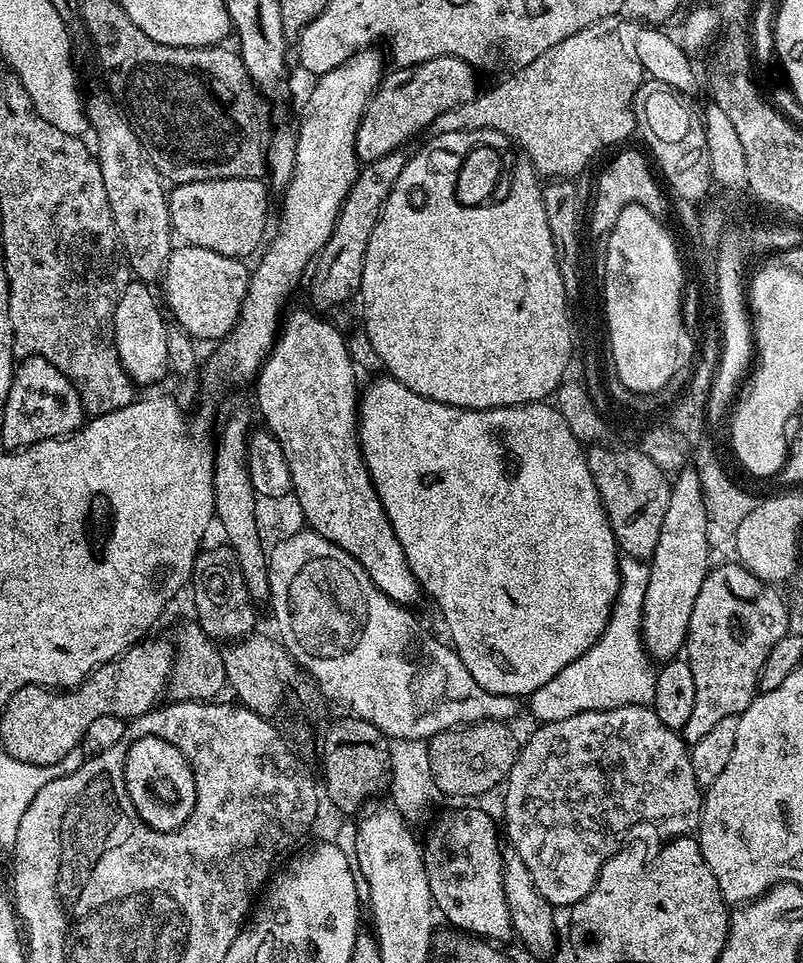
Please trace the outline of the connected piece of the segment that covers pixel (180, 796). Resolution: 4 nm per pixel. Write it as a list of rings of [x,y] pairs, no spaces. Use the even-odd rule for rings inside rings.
[[[157,736],[136,739],[128,745],[124,781],[144,824],[156,832],[174,832],[183,826],[197,801],[192,764],[173,743]]]

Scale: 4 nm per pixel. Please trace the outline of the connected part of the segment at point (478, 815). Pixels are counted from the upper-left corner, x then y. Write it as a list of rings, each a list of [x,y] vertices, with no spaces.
[[[452,808],[442,813],[428,841],[423,841],[422,851],[432,903],[439,915],[441,912],[461,933],[488,942],[513,939],[510,910],[502,894],[502,836],[490,813],[480,808]]]

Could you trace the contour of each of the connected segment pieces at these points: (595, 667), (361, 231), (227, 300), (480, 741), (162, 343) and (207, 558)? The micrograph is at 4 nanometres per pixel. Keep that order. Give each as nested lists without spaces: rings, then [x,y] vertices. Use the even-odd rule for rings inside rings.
[[[624,556],[620,562],[620,589],[612,607],[606,630],[586,654],[574,658],[570,666],[558,670],[546,686],[534,690],[527,697],[526,708],[540,724],[562,722],[562,718],[574,718],[574,714],[621,708],[631,704],[651,705],[654,698],[657,669],[647,652],[640,633],[642,606],[646,598],[648,564],[633,556]]]
[[[407,151],[391,152],[363,165],[356,173],[356,181],[354,186],[350,186],[350,190],[342,202],[334,230],[325,242],[324,249],[318,253],[318,263],[315,265],[316,273],[314,273],[315,268],[311,273],[311,276],[313,275],[313,305],[311,304],[313,309],[339,309],[348,304],[347,300],[351,296],[353,299],[359,293],[362,282],[362,266],[366,262],[366,246],[370,246],[370,234],[378,222],[380,211],[384,209],[384,203],[394,182],[398,182],[398,174],[402,174],[408,158]]]
[[[184,244],[173,247],[168,267],[164,269],[163,299],[172,307],[175,323],[185,328],[197,342],[219,342],[232,333],[238,322],[242,302],[246,298],[250,268],[243,259],[226,254],[214,254],[214,250],[202,250],[202,246]]]
[[[484,720],[480,724],[466,724],[462,728],[439,732],[427,741],[431,783],[435,791],[448,796],[484,796],[491,788],[499,789],[507,781],[518,751],[518,739],[508,728],[511,727],[503,720]]]
[[[129,282],[126,290],[116,303],[112,325],[116,335],[116,349],[118,358],[132,379],[133,384],[156,384],[164,375],[169,375],[168,355],[166,354],[166,334],[169,321],[164,320],[160,313],[161,301],[151,292],[149,285],[144,282]],[[160,303],[160,304],[159,304]]]
[[[220,542],[217,548],[201,551],[192,567],[191,587],[196,587],[192,596],[192,604],[196,607],[195,619],[199,620],[202,630],[214,642],[235,642],[243,640],[253,631],[256,624],[256,608],[246,582],[242,578],[242,570],[238,566],[238,558],[227,543]]]

